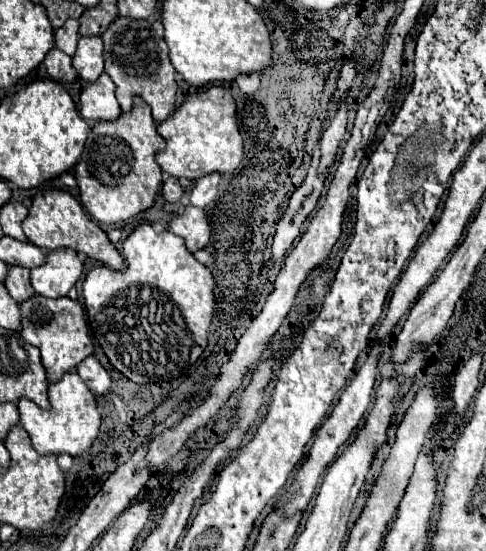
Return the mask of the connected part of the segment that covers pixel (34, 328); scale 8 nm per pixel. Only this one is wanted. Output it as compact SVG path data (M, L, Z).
M32 295L30 299L20 303L20 313L22 313L22 329L20 335L36 345L42 353L42 365L46 367L46 377L48 381L58 381L66 371L72 371L78 361L86 359L92 355L94 345L88 337L88 323L84 309L78 301L70 297L44 297L44 295Z

